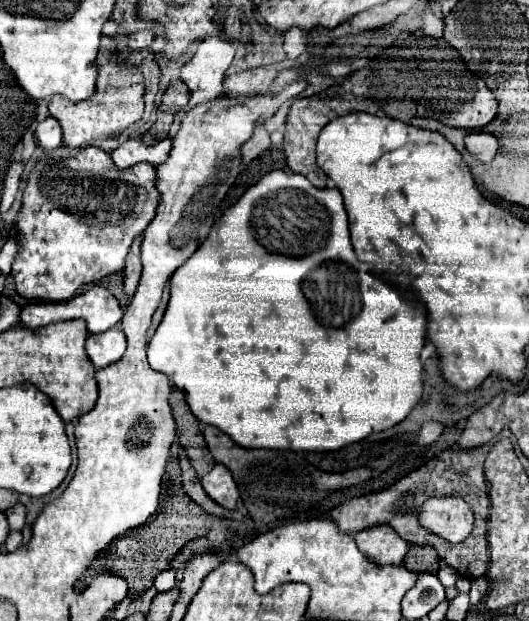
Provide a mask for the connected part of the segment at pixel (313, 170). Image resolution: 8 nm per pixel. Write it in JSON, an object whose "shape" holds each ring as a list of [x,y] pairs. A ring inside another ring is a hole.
{"shape":[[[376,57],[364,69],[352,73],[330,91],[306,99],[294,99],[294,103],[290,105],[284,135],[286,163],[294,173],[304,175],[318,189],[326,187],[328,177],[316,165],[316,139],[320,131],[338,117],[338,109],[340,115],[358,111],[392,117],[404,123],[408,123],[412,117],[432,117],[450,127],[482,129],[496,117],[498,101],[494,99],[486,83],[466,69],[464,61],[434,61],[434,57]],[[462,89],[470,89],[470,97],[458,97]]]}

